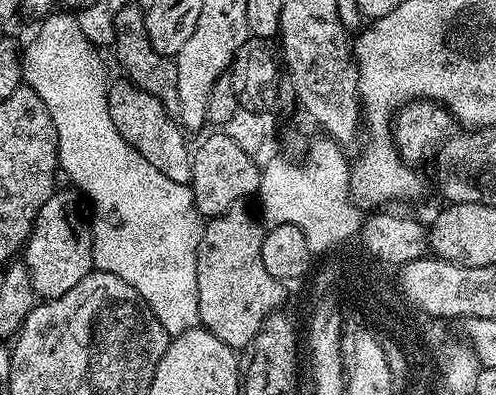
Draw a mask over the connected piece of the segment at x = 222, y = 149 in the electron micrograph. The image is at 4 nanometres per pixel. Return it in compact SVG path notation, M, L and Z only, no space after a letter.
M213 132L210 138L201 142L198 150L192 151L193 155L193 203L201 213L202 219L218 218L233 206L244 203L244 198L249 198L258 193L262 167L256 162L254 155L243 152L235 140L231 140L224 132Z

